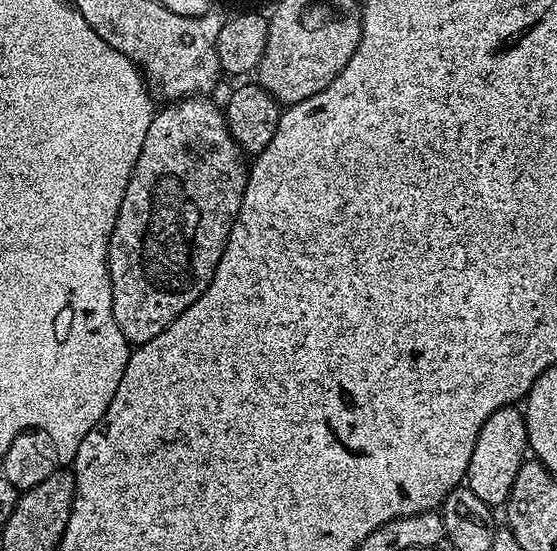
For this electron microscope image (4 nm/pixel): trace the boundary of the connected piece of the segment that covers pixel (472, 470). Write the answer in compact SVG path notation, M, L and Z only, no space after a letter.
M507 406L496 410L480 426L478 437L472 450L472 458L468 462L465 487L476 494L485 504L491 506L505 505L510 498L512 482L516 482L516 474L520 466L528 459L530 439L526 433L526 417L518 406Z

